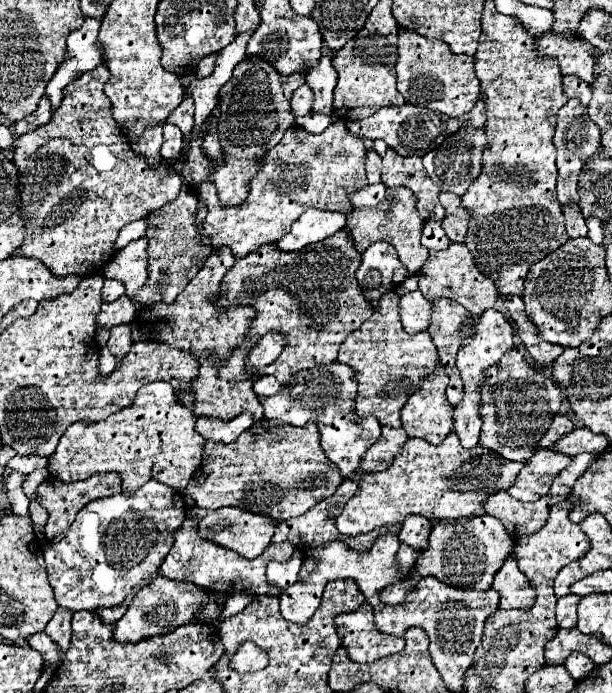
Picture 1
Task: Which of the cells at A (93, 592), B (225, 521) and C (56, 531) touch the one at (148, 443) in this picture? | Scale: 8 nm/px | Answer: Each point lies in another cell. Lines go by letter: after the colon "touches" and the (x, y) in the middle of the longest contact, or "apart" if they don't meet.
A: touches (156, 481)
B: apart
C: touches (89, 477)

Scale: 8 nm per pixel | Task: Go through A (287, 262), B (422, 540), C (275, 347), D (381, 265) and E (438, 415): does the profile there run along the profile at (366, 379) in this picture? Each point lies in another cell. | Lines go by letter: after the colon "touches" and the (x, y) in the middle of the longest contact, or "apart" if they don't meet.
A: touches (353, 331)
B: apart
C: apart
D: touches (382, 295)
E: touches (413, 393)

